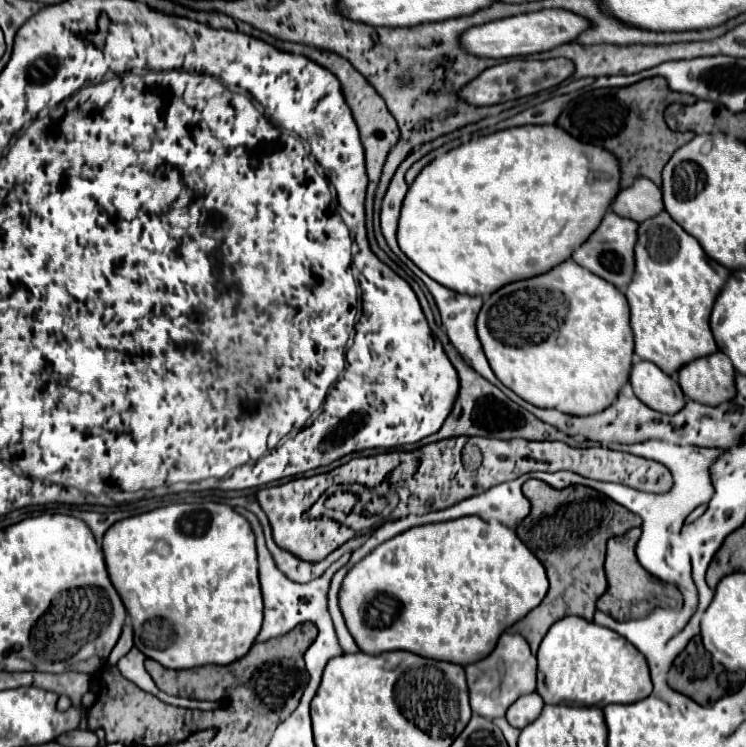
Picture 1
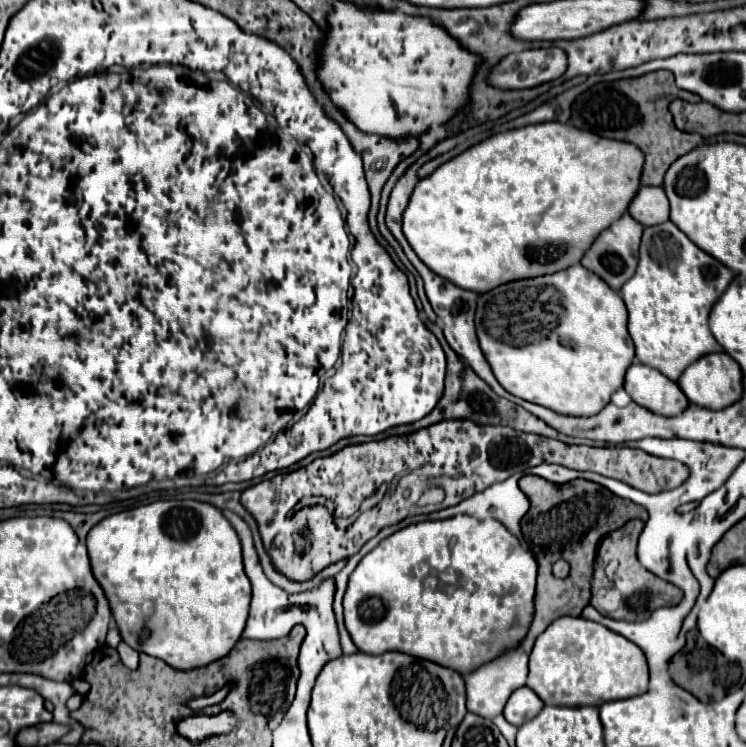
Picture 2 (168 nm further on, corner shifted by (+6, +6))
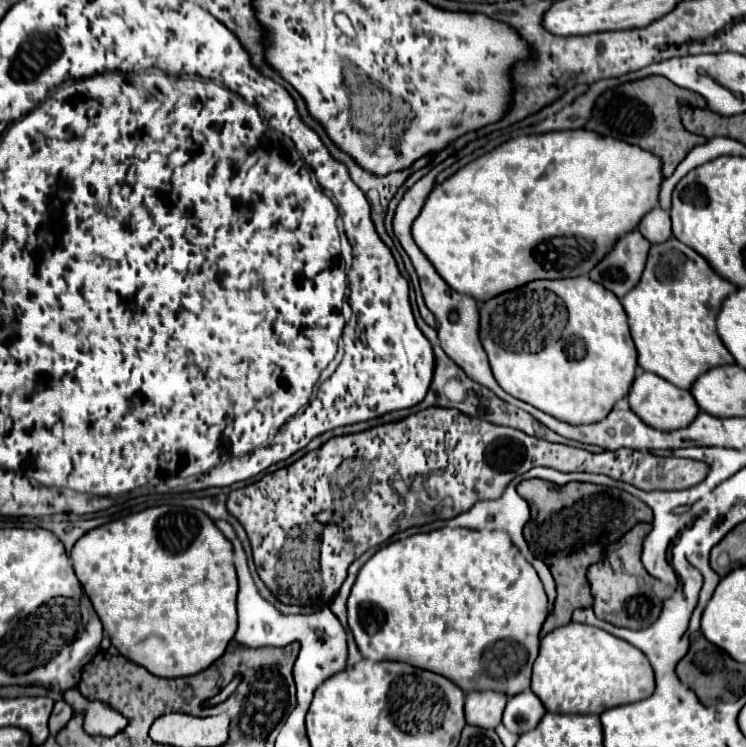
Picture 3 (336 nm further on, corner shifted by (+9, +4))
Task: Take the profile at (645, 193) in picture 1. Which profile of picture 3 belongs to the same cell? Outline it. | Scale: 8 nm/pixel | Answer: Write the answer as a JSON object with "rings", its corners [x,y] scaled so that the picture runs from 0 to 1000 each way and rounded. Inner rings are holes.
{"rings":[[[879,274],[863,293],[855,299],[855,309],[871,323],[871,325],[887,325],[901,315],[898,309],[898,285],[890,282],[885,274]]]}

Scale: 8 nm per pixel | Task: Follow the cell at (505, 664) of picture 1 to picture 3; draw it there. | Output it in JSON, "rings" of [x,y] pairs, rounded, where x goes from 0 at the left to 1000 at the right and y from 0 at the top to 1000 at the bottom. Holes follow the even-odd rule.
{"rings":[[[630,925],[625,930],[625,965],[638,973],[662,976],[673,965],[681,933],[670,925]]]}

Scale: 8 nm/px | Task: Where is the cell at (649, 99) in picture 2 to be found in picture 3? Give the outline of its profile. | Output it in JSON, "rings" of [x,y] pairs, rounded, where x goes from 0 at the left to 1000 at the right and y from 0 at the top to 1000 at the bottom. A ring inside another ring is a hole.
{"rings":[[[885,100],[863,103],[855,108],[845,108],[836,114],[828,114],[823,119],[812,119],[796,138],[791,162],[783,167],[783,173],[818,181],[823,186],[834,186],[845,194],[855,194],[871,205],[879,205],[887,213],[887,234],[898,237],[903,232],[903,224],[920,210],[920,205],[930,197],[944,191],[944,183],[933,183],[930,178],[922,178],[909,154],[909,138],[912,135],[912,116],[906,116],[901,108]]]}

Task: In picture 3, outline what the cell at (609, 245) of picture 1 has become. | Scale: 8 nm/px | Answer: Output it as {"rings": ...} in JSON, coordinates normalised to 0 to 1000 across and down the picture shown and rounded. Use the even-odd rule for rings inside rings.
{"rings":[[[847,307],[842,315],[826,320],[820,336],[791,363],[794,376],[810,382],[828,400],[834,400],[858,373],[871,325],[858,315],[858,309]]]}

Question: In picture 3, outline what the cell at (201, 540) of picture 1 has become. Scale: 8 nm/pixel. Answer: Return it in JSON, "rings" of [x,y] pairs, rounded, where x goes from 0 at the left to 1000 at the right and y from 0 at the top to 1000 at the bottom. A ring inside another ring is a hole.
{"rings":[[[212,676],[177,687],[110,716],[94,738],[94,746],[150,863],[204,904],[249,906],[273,898],[298,880],[316,847],[319,772],[311,727],[273,684]]]}

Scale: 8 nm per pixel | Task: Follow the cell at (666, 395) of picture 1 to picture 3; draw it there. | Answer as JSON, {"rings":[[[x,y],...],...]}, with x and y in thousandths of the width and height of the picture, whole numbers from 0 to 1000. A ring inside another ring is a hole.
{"rings":[[[866,497],[853,499],[853,507],[850,507],[850,513],[845,518],[845,526],[842,526],[842,539],[845,539],[845,548],[863,566],[869,566],[879,574],[895,574],[895,577],[922,569],[938,553],[938,545],[928,534],[925,523],[909,521],[901,513],[895,513],[893,507],[877,502],[877,499],[866,499]]]}

